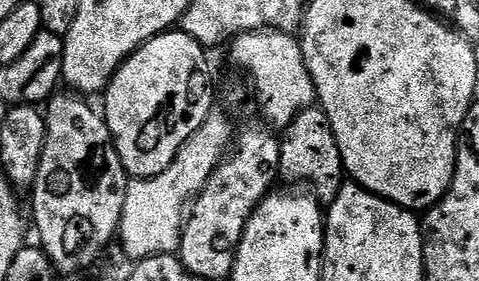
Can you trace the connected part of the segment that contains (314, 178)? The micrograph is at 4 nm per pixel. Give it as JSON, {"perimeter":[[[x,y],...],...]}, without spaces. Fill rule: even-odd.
{"perimeter":[[[320,106],[305,108],[283,130],[280,137],[281,163],[280,175],[289,180],[302,180],[305,184],[314,184],[316,195],[322,201],[332,201],[343,183],[343,158],[339,154],[339,142],[331,130],[331,122]]]}

